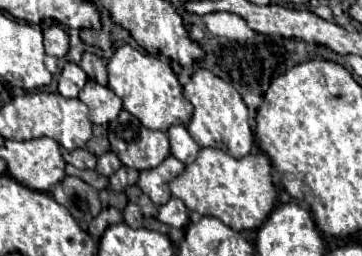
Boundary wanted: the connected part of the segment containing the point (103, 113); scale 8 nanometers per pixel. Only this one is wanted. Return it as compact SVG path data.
M87 81L79 91L79 99L89 107L91 123L97 125L113 121L113 117L117 117L117 113L123 109L121 99L109 87L99 85L97 81Z

